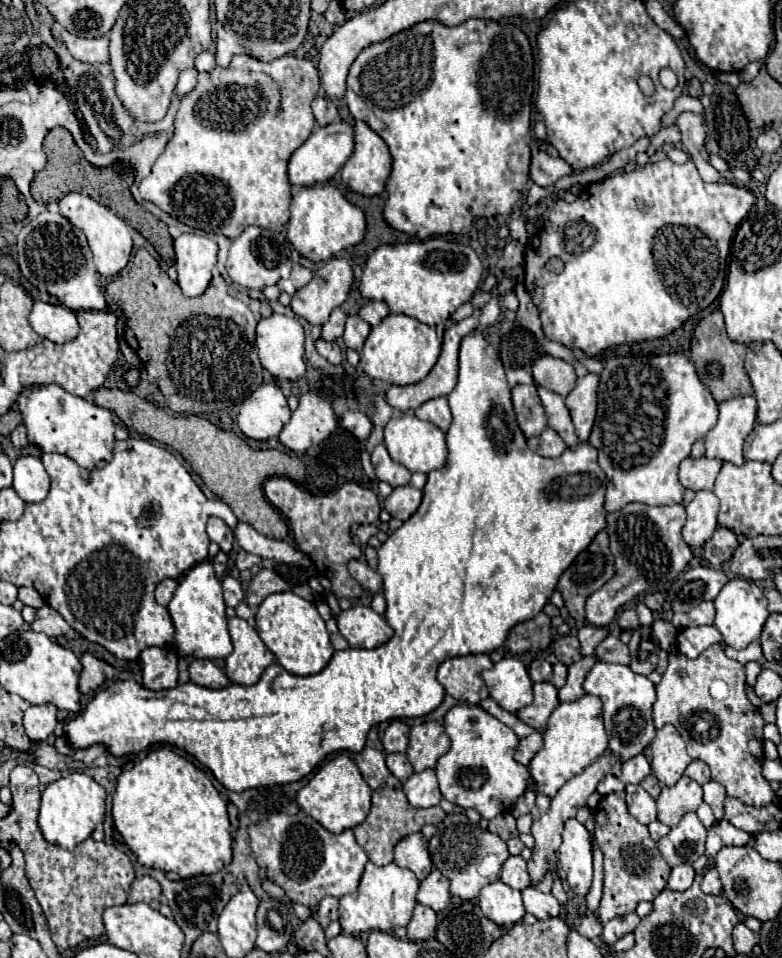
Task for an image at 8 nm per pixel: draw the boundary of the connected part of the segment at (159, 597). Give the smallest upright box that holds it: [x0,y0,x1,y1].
[155,579,177,607]

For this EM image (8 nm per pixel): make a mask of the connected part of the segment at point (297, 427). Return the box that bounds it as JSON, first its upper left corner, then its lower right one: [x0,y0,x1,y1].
[279,393,337,453]

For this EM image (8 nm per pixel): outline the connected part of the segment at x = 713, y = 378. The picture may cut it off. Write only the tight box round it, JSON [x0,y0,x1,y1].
[691,311,751,403]

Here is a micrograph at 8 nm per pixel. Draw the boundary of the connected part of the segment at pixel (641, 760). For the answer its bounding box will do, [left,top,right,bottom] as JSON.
[619,755,651,783]

